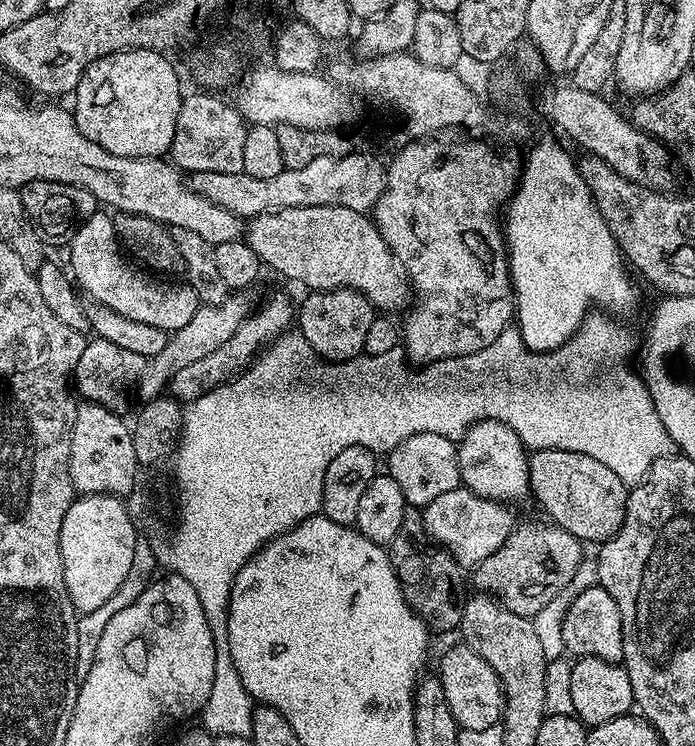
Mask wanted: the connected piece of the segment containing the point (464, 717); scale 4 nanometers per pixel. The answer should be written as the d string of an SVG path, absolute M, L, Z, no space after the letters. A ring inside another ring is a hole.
M457 642L453 648L448 648L444 652L444 657L440 660L438 669L440 685L446 694L446 706L450 714L454 716L457 729L466 730L490 730L490 726L500 724L504 714L504 687L500 685L500 676L494 674L490 662L482 658L474 650L470 650L467 644Z

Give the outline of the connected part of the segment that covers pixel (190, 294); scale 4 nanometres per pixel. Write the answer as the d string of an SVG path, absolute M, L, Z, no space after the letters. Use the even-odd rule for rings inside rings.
M98 210L76 229L70 247L70 272L79 291L85 297L92 296L88 298L97 304L104 304L126 318L134 318L134 322L146 322L146 326L158 326L163 332L171 334L186 326L186 322L190 322L190 318L194 318L196 311L202 307L198 294L194 294L194 290L186 282L167 284L164 281L167 279L157 278L137 267L125 255L120 241L116 239L112 216L103 216L103 211Z

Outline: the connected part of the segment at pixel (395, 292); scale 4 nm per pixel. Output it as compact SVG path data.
M346 206L284 207L280 211L264 212L253 217L247 223L244 239L265 267L272 267L296 284L305 284L305 289L353 288L361 292L373 308L384 314L396 314L396 311L399 313L409 307L410 285L377 230L375 221L367 213Z

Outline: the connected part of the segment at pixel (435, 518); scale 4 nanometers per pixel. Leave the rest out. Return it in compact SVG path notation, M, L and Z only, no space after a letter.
M463 486L446 490L446 494L424 505L424 532L433 545L449 552L457 564L475 566L490 558L490 554L494 554L494 550L498 550L511 534L514 519L508 508L511 507L498 500L483 500Z

